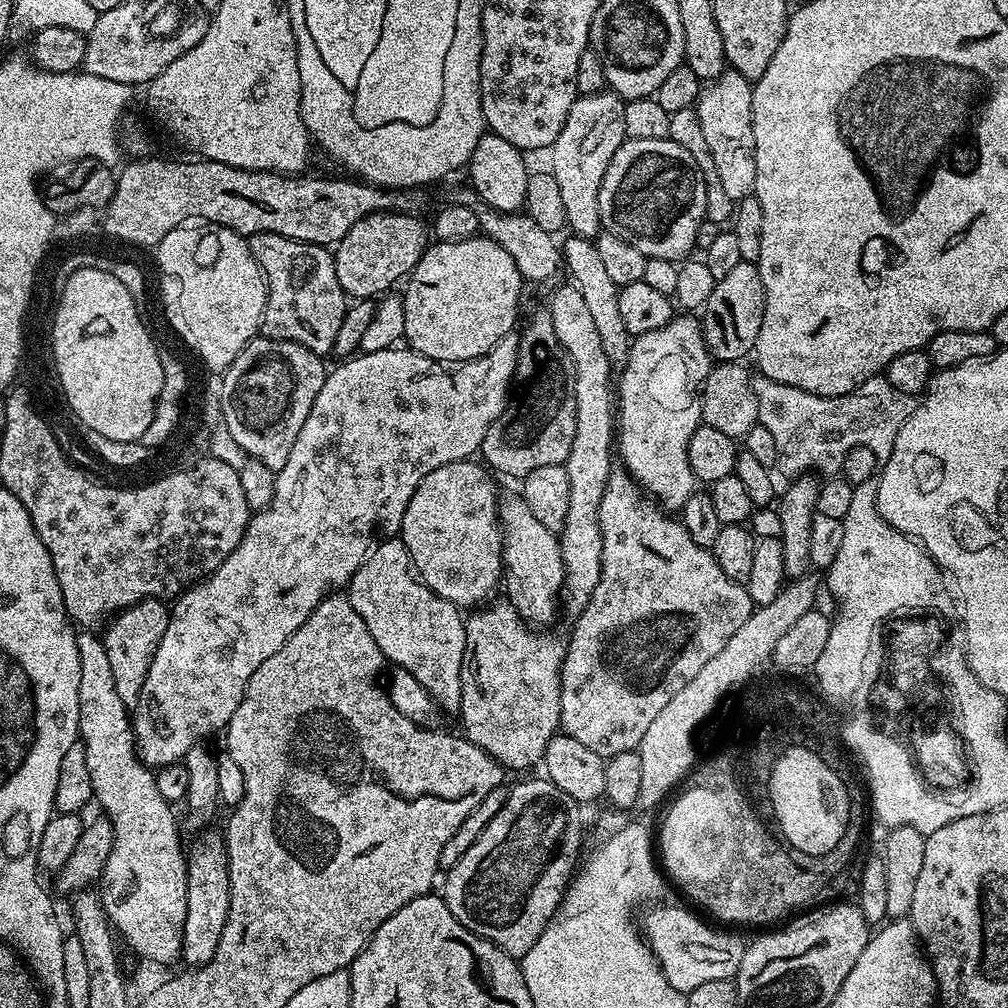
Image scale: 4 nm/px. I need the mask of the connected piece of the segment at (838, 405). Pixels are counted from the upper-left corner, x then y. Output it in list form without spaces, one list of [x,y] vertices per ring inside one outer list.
[[[755,375],[752,379],[754,394],[758,400],[758,422],[766,427],[773,435],[775,450],[778,452],[776,459],[779,471],[784,471],[788,478],[795,478],[811,473],[815,470],[821,477],[827,478],[839,473],[845,454],[854,446],[866,445],[872,447],[872,396],[868,396],[868,388],[864,385],[850,395],[820,396],[798,390],[796,387],[786,386],[767,379],[762,375]]]

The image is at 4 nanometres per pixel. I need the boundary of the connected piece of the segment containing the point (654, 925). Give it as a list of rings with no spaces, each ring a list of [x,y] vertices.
[[[651,908],[647,909],[649,912],[644,916],[644,924],[642,920],[642,935],[674,990],[687,994],[702,986],[702,982],[732,980],[735,977],[742,962],[745,941],[731,936],[728,933],[731,931],[721,930],[711,923],[703,924],[695,916],[695,911],[687,912],[684,908]]]

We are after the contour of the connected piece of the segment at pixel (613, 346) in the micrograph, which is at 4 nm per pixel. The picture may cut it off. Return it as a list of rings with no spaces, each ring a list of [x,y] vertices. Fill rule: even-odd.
[[[569,235],[568,241],[562,244],[562,264],[565,269],[572,271],[571,283],[580,291],[586,307],[594,321],[594,327],[598,330],[598,338],[602,341],[602,350],[607,354],[613,369],[623,369],[628,361],[628,352],[632,348],[633,337],[629,336],[626,325],[618,311],[618,294],[620,289],[610,278],[606,271],[606,265],[598,254],[595,243],[585,236]]]

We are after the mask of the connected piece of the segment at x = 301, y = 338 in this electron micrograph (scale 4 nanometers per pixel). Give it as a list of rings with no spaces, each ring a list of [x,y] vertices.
[[[259,232],[247,237],[247,241],[268,284],[260,332],[272,340],[301,344],[315,356],[327,357],[350,305],[342,286],[338,286],[335,255],[325,245],[298,242],[282,234]]]

